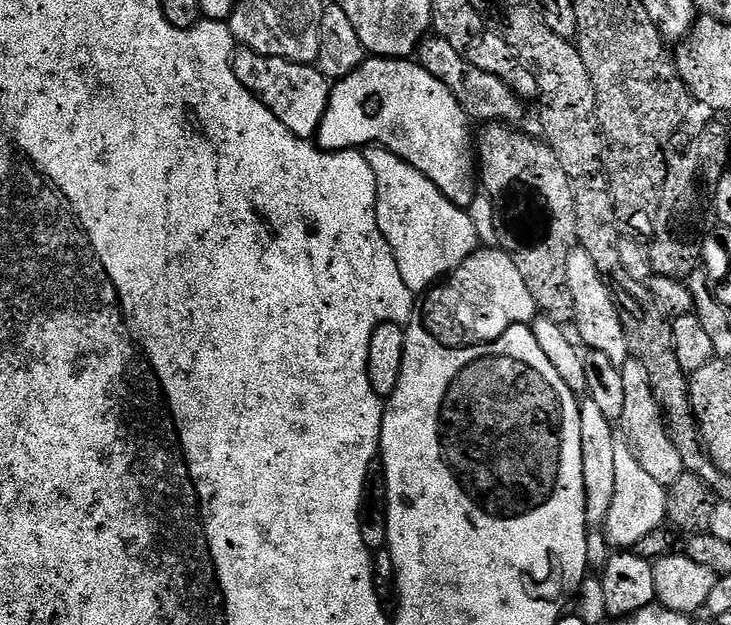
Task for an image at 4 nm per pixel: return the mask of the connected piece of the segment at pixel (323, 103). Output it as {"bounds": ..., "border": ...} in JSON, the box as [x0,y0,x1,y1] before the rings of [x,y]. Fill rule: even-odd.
{"bounds":[232,46,330,141],"border":[[[240,46],[233,51],[232,69],[254,94],[300,140],[311,141],[319,133],[320,123],[328,109],[328,93],[330,91],[330,81],[323,76],[319,67],[310,64],[295,64],[289,60],[283,60],[277,56],[263,56],[254,50]]]}

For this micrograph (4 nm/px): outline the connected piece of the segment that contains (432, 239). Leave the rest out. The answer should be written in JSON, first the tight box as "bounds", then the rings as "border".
{"bounds":[363,146,477,294],"border":[[[368,146],[363,149],[366,162],[370,170],[374,170],[376,179],[376,217],[378,226],[386,238],[386,242],[392,248],[394,258],[398,262],[398,271],[402,273],[402,282],[410,286],[414,294],[424,294],[437,282],[443,281],[458,265],[473,252],[477,251],[476,224],[468,217],[469,213],[457,204],[451,204],[440,193],[438,186],[426,178],[414,166],[407,164],[402,158],[398,158],[388,148]]]}

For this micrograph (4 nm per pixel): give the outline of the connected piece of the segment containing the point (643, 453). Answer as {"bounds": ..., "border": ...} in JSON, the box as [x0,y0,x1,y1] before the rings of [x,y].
{"bounds":[618,358,685,486],"border":[[[631,358],[622,365],[620,372],[625,401],[618,428],[620,432],[624,431],[623,443],[636,453],[636,457],[640,459],[642,470],[646,470],[650,474],[650,478],[654,478],[654,482],[669,486],[677,482],[685,471],[678,449],[674,447],[668,428],[664,425],[664,413],[661,412],[658,402],[654,398],[654,390],[650,390],[650,374],[646,374],[646,366],[642,366],[642,362]]]}

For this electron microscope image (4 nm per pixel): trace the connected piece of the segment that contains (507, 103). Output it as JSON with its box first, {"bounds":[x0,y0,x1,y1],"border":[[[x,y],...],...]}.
{"bounds":[418,34,524,122],"border":[[[429,34],[420,41],[418,49],[418,63],[438,82],[442,82],[454,94],[454,98],[462,106],[462,110],[473,121],[484,120],[480,122],[516,122],[523,114],[524,108],[521,97],[513,92],[510,85],[505,80],[490,74],[486,70],[478,70],[450,42],[446,42],[441,36]]]}

